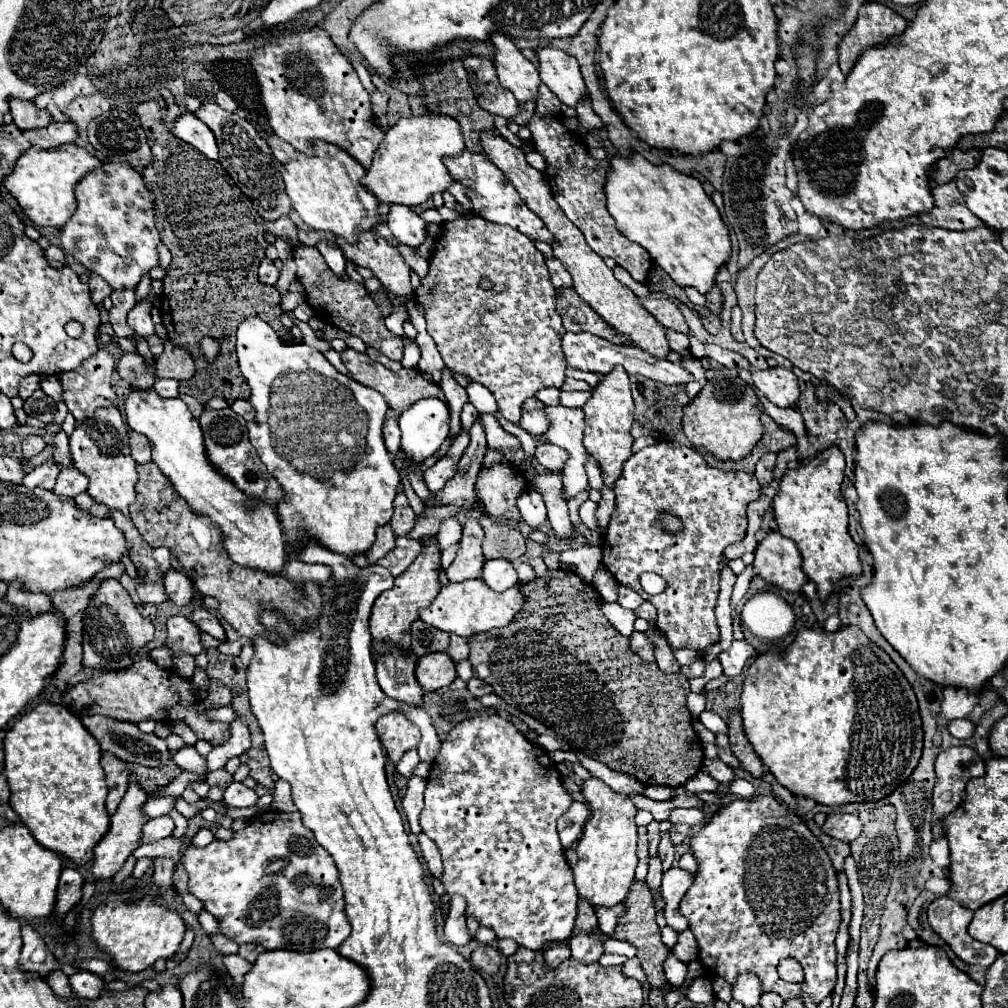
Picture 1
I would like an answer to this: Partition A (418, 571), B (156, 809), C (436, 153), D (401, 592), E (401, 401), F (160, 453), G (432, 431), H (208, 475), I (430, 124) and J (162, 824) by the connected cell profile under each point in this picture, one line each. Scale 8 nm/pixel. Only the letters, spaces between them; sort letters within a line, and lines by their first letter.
A D
B
C I
E
F H
G
J

